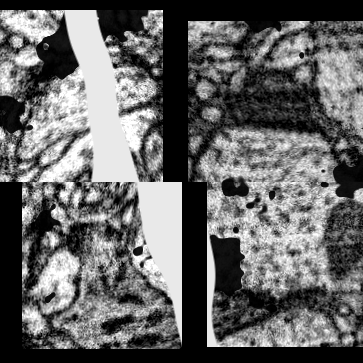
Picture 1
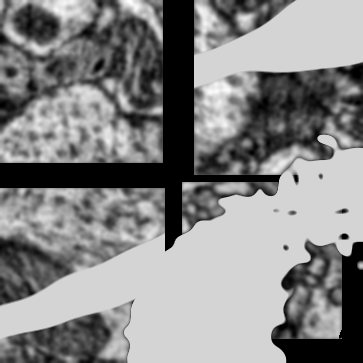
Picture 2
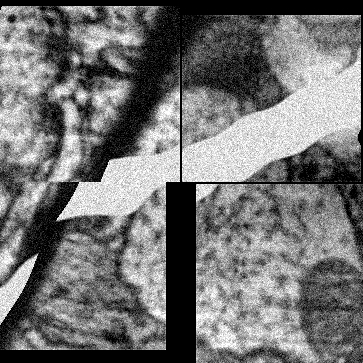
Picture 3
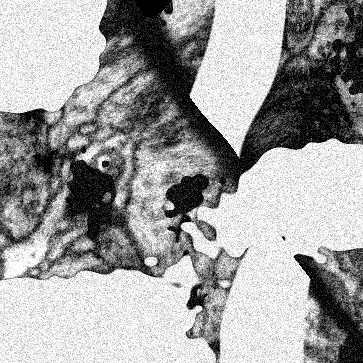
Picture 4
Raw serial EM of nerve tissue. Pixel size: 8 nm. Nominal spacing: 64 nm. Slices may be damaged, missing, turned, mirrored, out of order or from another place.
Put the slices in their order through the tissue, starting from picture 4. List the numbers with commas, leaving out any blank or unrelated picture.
4, 2, 3, 1

